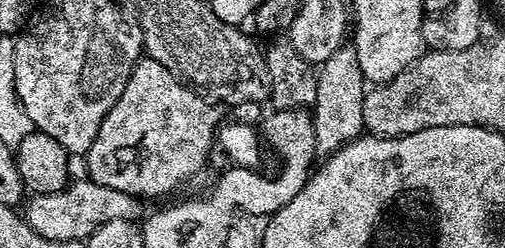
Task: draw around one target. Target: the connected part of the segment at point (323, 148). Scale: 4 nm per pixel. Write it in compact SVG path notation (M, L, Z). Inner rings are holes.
M352 45L335 49L335 53L331 53L331 57L327 57L327 61L320 64L316 74L318 89L315 103L311 107L315 125L315 149L318 156L328 157L353 139L360 139L365 131L363 101L367 84L363 69L359 69L357 53Z

